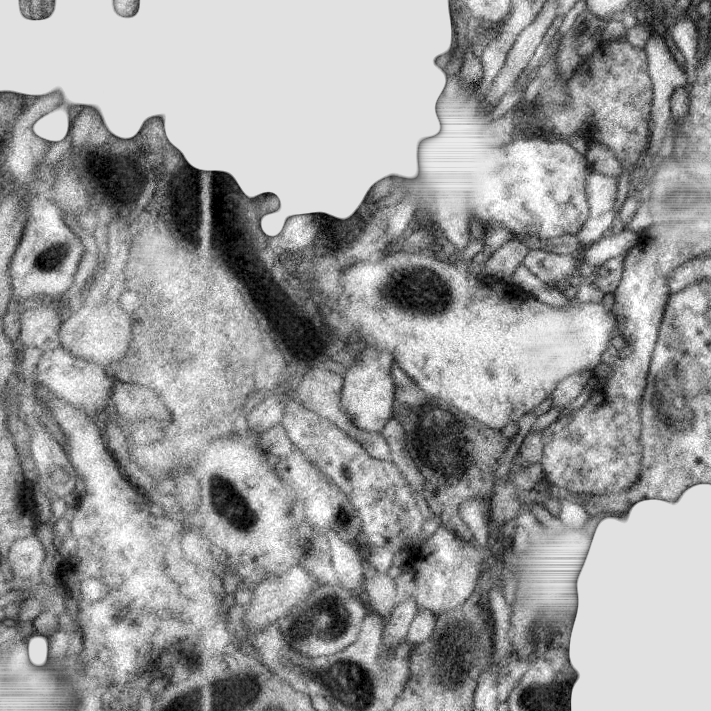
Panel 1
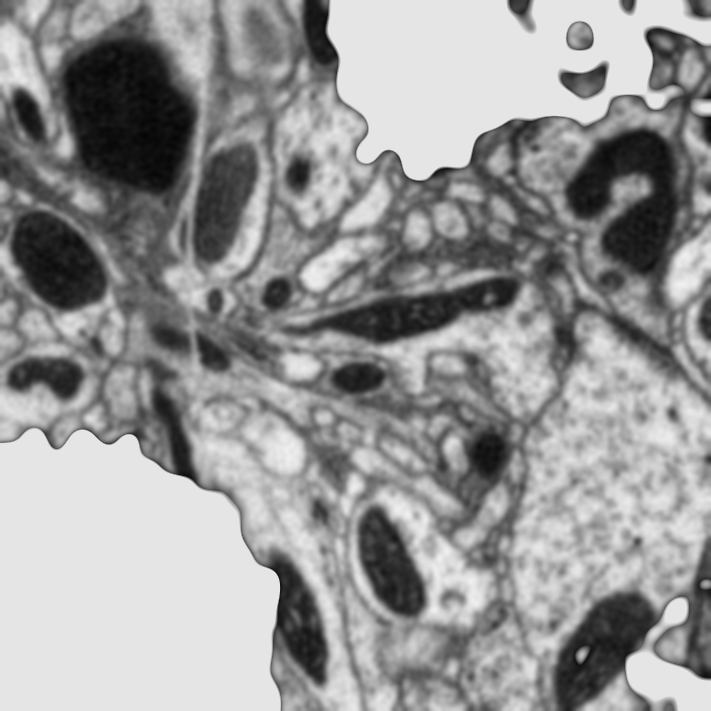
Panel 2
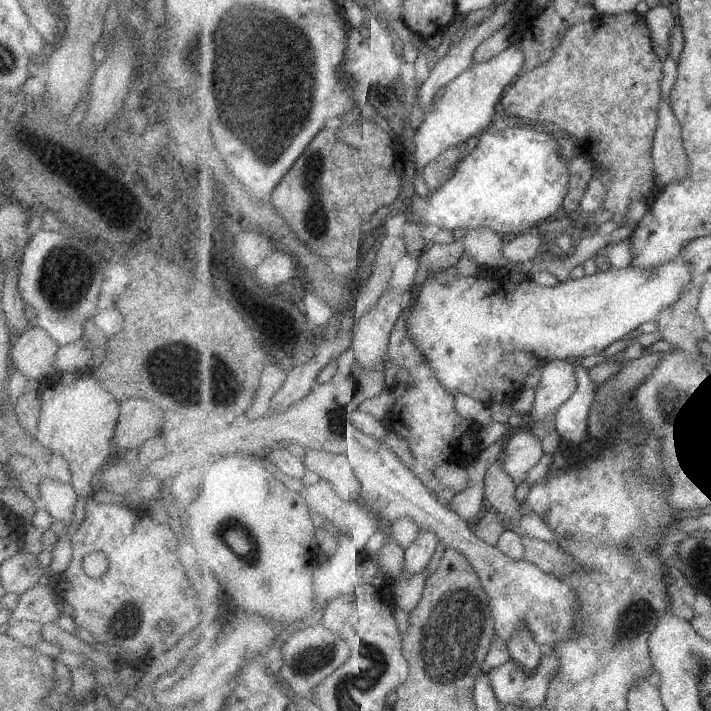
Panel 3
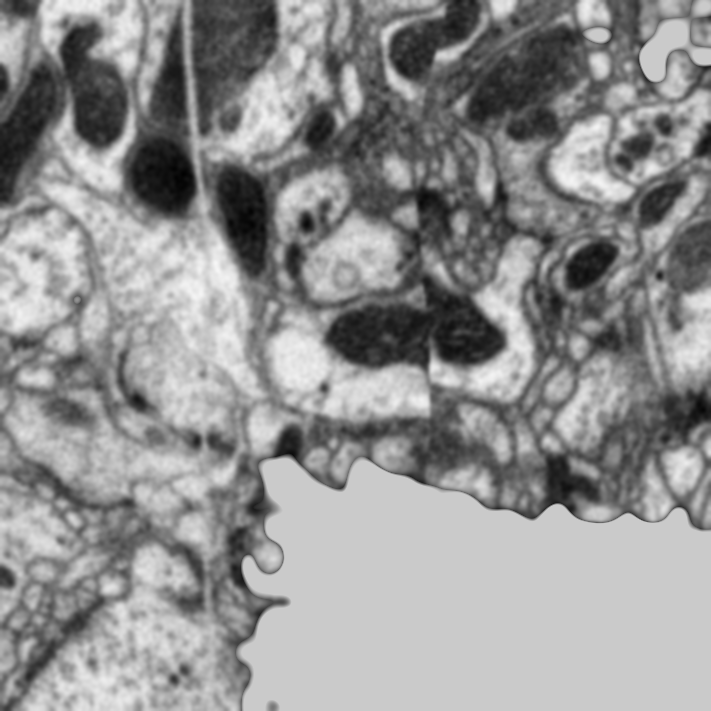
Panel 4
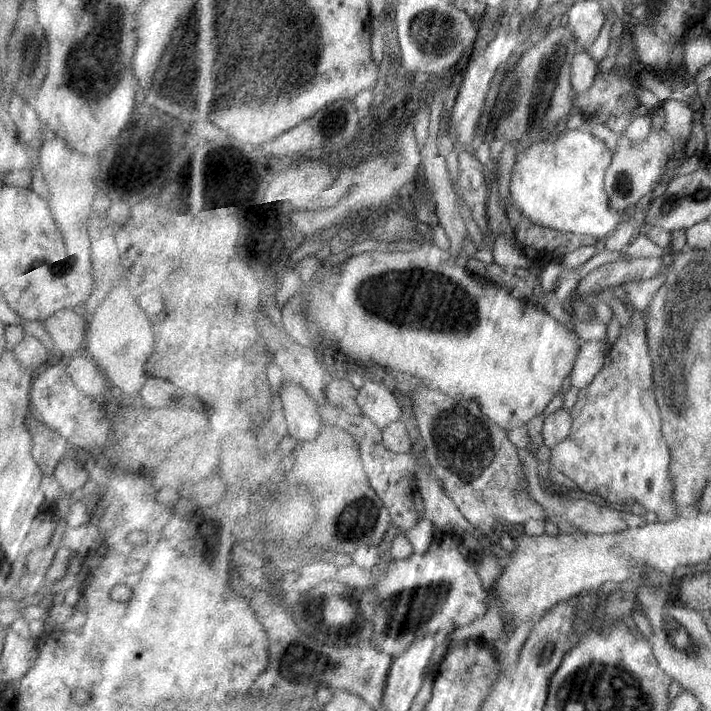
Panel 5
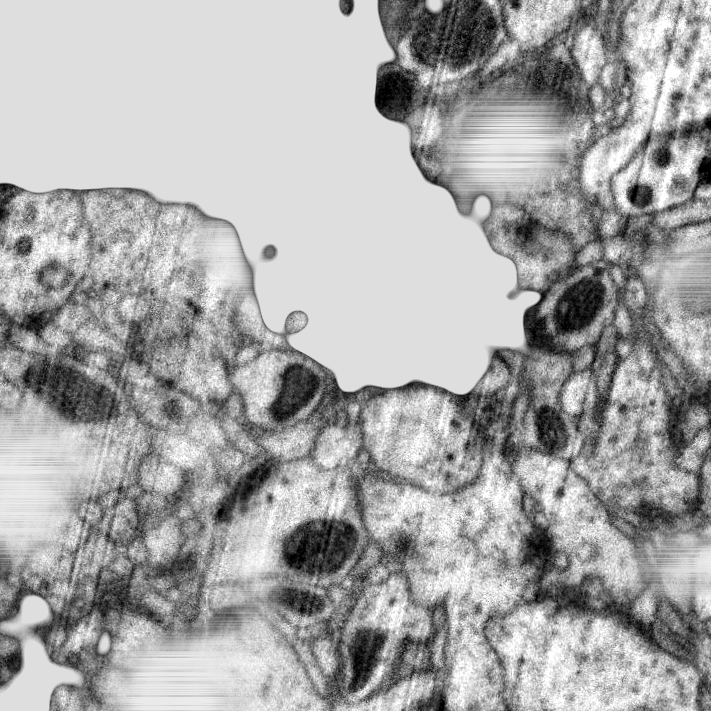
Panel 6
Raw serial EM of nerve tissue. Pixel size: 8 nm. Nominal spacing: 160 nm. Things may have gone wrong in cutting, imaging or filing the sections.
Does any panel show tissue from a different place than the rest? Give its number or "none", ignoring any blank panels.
none

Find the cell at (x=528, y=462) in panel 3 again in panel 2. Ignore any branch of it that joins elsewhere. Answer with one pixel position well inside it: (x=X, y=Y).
(x=498, y=503)

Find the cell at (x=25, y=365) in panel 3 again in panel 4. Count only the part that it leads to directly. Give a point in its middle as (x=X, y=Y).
(x=63, y=338)

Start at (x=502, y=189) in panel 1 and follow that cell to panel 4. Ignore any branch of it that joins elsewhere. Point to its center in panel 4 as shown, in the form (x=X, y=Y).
(x=577, y=165)

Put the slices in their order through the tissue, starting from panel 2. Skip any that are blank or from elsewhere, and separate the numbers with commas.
2, 3, 1, 5, 4, 6

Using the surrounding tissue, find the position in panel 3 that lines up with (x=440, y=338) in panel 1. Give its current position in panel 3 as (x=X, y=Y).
(x=440, y=320)

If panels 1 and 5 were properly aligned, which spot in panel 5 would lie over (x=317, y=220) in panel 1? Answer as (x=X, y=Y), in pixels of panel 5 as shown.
(x=333, y=218)

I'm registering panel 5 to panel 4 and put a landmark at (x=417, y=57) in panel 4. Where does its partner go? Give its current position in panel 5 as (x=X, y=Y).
(x=429, y=38)

